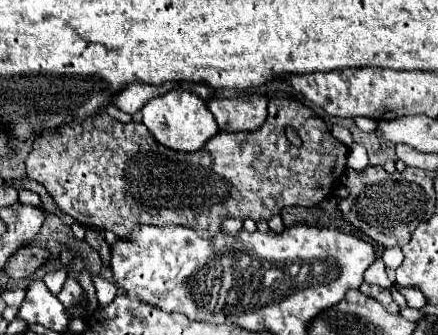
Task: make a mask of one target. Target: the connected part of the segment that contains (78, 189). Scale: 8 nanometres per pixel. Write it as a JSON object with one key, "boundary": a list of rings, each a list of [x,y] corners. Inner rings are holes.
{"boundary":[[[271,99],[269,101],[269,117],[265,121],[265,125],[257,131],[241,131],[241,133],[225,133],[225,131],[219,131],[209,143],[205,143],[205,147],[201,151],[195,151],[195,153],[181,153],[181,151],[173,151],[169,147],[163,147],[161,143],[157,143],[153,139],[153,135],[149,133],[149,129],[145,129],[143,123],[137,123],[137,121],[131,121],[131,123],[119,123],[117,119],[109,117],[105,111],[101,111],[97,117],[89,119],[89,121],[83,121],[83,123],[77,123],[73,121],[71,125],[65,125],[57,135],[53,133],[45,133],[43,137],[37,137],[35,143],[33,143],[33,151],[29,153],[29,157],[25,159],[25,169],[27,169],[27,177],[29,179],[35,179],[37,183],[41,183],[47,193],[53,197],[53,201],[61,207],[61,211],[65,211],[67,215],[71,215],[77,223],[85,225],[85,227],[93,227],[93,229],[103,229],[103,231],[113,231],[119,239],[123,241],[129,241],[131,237],[131,231],[135,229],[135,225],[185,225],[185,227],[191,227],[191,229],[197,229],[197,231],[213,231],[213,235],[221,229],[221,223],[223,219],[227,217],[237,217],[237,219],[253,219],[255,223],[265,219],[269,221],[271,217],[279,215],[283,207],[315,207],[317,203],[321,203],[327,195],[331,195],[337,185],[341,183],[343,175],[345,175],[345,163],[347,163],[347,153],[349,149],[345,145],[341,145],[327,129],[327,125],[323,123],[323,119],[311,111],[309,107],[305,107],[303,103],[299,101],[293,101],[293,99]],[[291,125],[297,133],[301,133],[301,141],[303,145],[297,149],[293,147],[287,137],[285,137],[285,127]]]}

